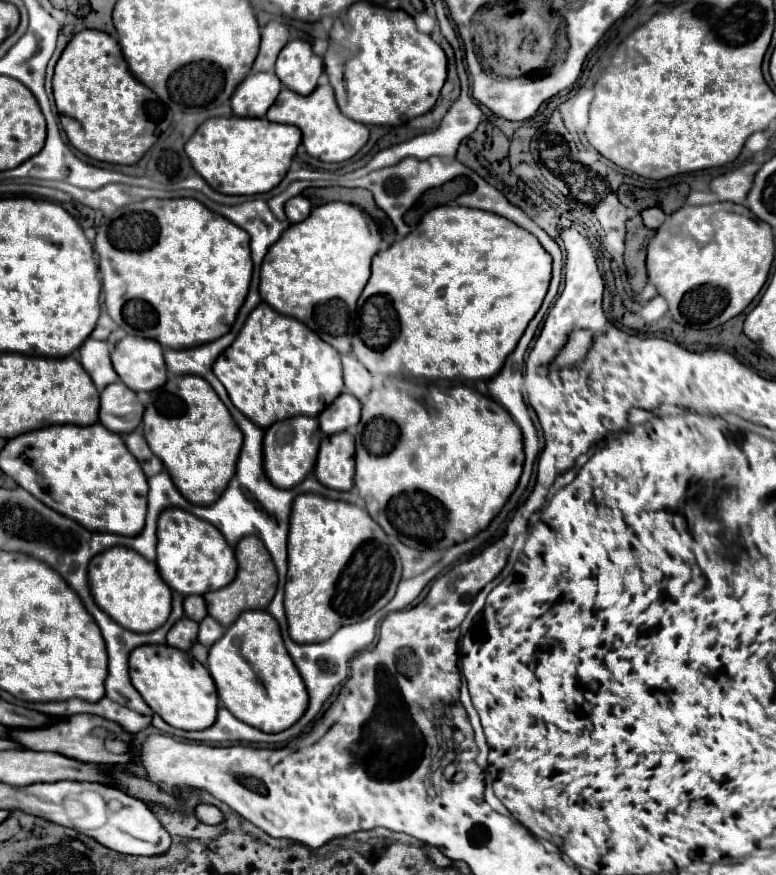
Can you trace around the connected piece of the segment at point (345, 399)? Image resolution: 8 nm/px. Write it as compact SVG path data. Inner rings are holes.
M342 393L332 405L328 405L328 409L320 413L318 421L320 431L326 435L346 431L360 421L360 401L356 401L356 397L350 393Z

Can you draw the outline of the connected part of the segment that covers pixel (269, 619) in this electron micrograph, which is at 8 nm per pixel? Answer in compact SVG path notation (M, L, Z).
M244 611L222 635L216 645L210 647L208 655L208 671L216 683L216 691L220 701L238 717L240 721L246 721L248 725L262 729L264 733L278 733L288 727L292 727L306 711L308 707L308 693L304 689L304 681L292 661L288 657L288 651L284 647L278 621L266 611Z

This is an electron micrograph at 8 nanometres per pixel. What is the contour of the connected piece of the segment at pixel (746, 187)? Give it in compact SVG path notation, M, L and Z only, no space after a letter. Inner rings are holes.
M746 163L730 173L724 173L716 179L712 179L710 189L718 195L720 201L732 201L732 203L744 203L746 195L752 187L754 175L760 169L756 163Z

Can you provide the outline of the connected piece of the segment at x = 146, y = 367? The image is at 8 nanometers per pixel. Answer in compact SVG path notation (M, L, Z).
M124 337L112 351L112 365L124 385L132 391L152 391L166 381L166 363L162 347L156 341Z

